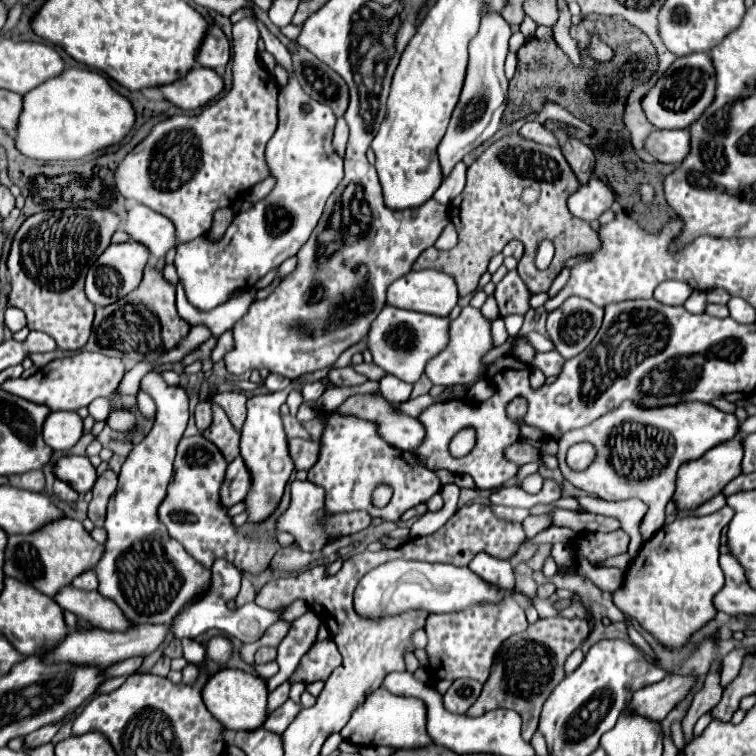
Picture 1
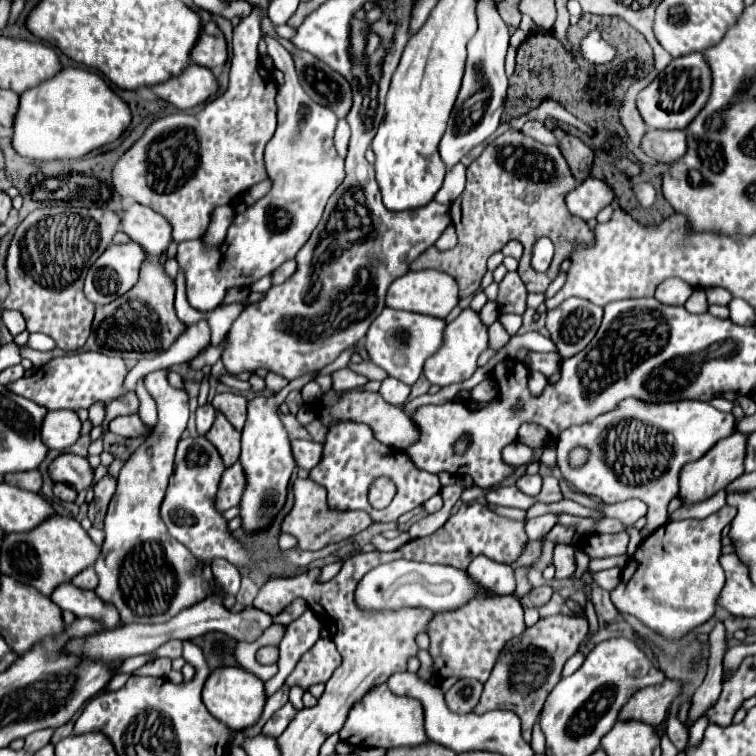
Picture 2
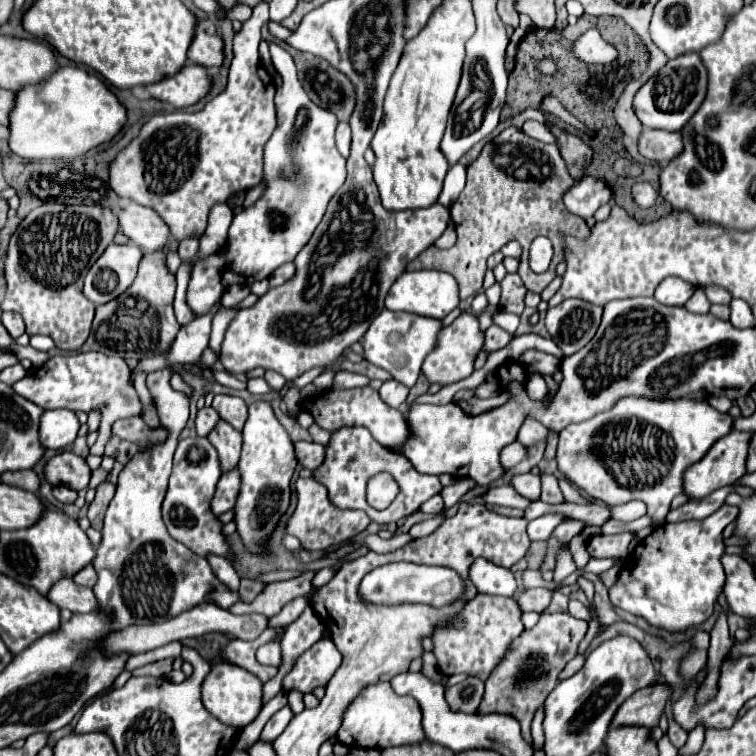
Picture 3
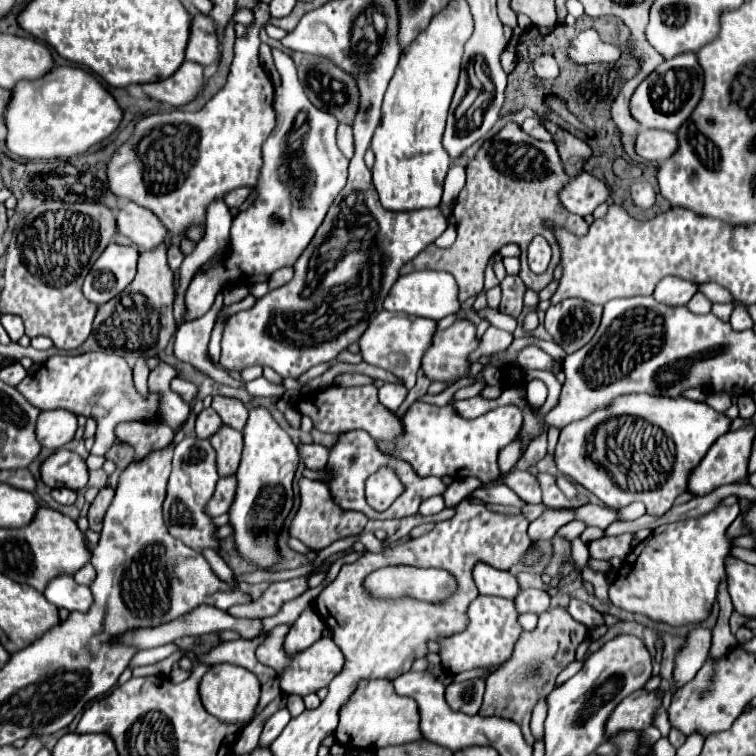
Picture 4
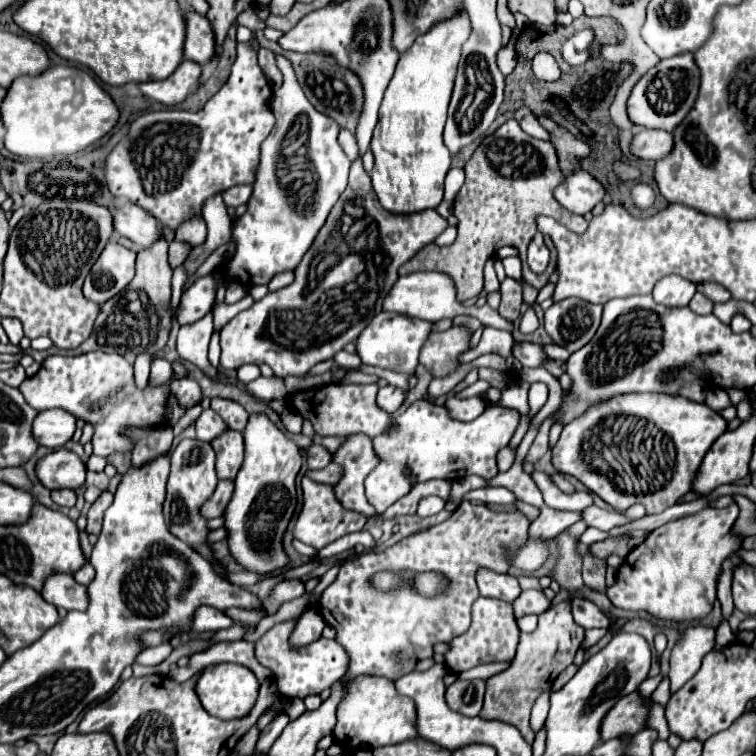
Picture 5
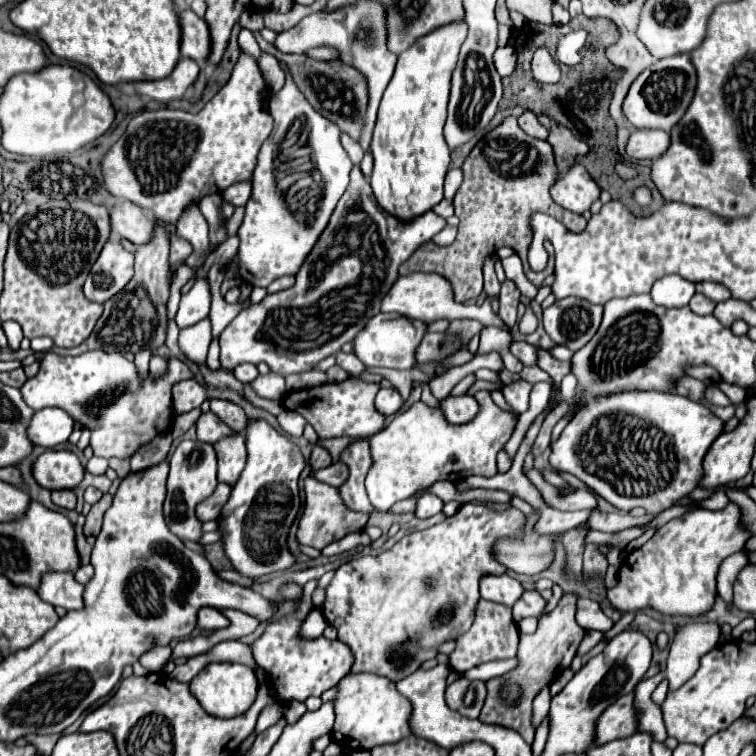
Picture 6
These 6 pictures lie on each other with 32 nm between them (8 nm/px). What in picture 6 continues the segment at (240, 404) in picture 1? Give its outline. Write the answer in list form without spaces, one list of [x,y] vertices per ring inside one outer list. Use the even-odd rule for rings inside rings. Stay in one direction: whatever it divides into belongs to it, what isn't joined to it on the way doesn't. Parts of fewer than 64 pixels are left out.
[[[212,398],[212,400],[210,400],[210,410],[212,410],[224,424],[228,424],[228,426],[234,428],[234,430],[242,430],[244,424],[246,424],[246,414],[244,414],[244,410],[242,410],[238,404],[232,404],[232,402],[228,402],[228,400]]]

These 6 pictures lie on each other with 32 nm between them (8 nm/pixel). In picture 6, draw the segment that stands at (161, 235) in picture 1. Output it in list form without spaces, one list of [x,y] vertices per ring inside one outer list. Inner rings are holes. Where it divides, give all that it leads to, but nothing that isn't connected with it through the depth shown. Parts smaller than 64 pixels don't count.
[[[118,202],[110,210],[110,228],[112,234],[130,240],[132,244],[148,242],[154,230],[154,218],[132,202]]]

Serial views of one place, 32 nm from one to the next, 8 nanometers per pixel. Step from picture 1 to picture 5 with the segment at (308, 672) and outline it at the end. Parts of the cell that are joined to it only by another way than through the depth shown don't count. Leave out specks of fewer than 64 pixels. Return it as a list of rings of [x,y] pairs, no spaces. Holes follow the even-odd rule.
[[[288,620],[272,626],[254,644],[254,648],[256,648],[254,650],[256,652],[256,660],[264,668],[272,670],[274,682],[278,686],[278,694],[282,698],[300,698],[300,700],[304,700],[310,694],[320,694],[322,690],[330,688],[336,680],[340,680],[344,676],[344,672],[348,668],[348,654],[344,652],[344,648],[338,642],[321,637],[320,640],[316,640],[312,644],[306,644],[304,648],[294,648],[292,644],[288,644],[288,640],[286,642],[282,640],[286,636],[284,632],[274,632],[274,630],[286,630],[286,626],[288,626]]]

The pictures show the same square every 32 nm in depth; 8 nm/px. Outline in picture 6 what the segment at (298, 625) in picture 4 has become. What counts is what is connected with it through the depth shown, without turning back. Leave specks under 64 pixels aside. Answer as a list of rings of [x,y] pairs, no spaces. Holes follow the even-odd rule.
[[[314,608],[314,610],[308,614],[308,618],[302,622],[300,634],[302,634],[304,638],[318,638],[318,636],[322,636],[324,628],[326,628],[324,616],[322,616],[322,612],[320,612],[318,608]]]

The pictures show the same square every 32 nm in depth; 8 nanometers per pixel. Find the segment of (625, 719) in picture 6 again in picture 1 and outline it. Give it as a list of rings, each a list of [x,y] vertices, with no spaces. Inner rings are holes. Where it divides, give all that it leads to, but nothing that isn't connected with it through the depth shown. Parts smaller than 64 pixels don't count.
[[[666,676],[662,682],[650,684],[632,696],[626,712],[642,714],[648,720],[662,722],[666,714],[680,702],[692,688],[694,678],[690,676]]]

